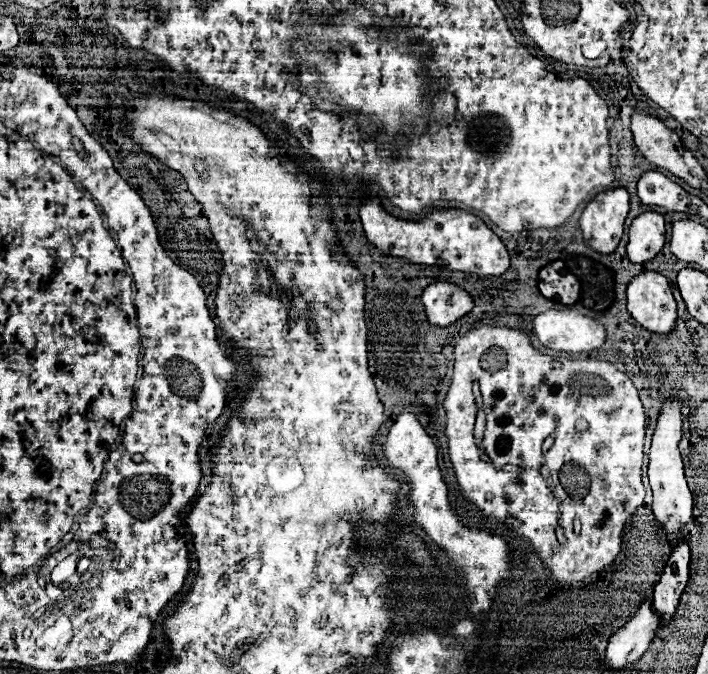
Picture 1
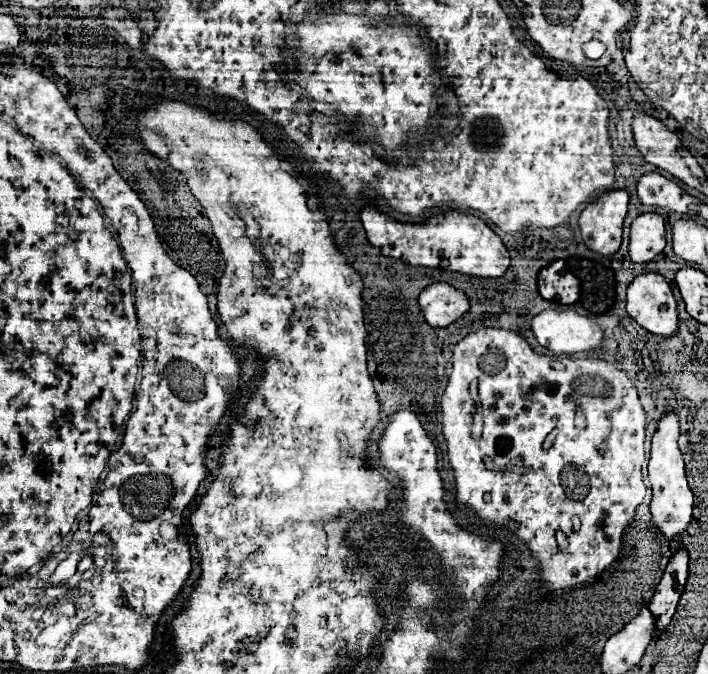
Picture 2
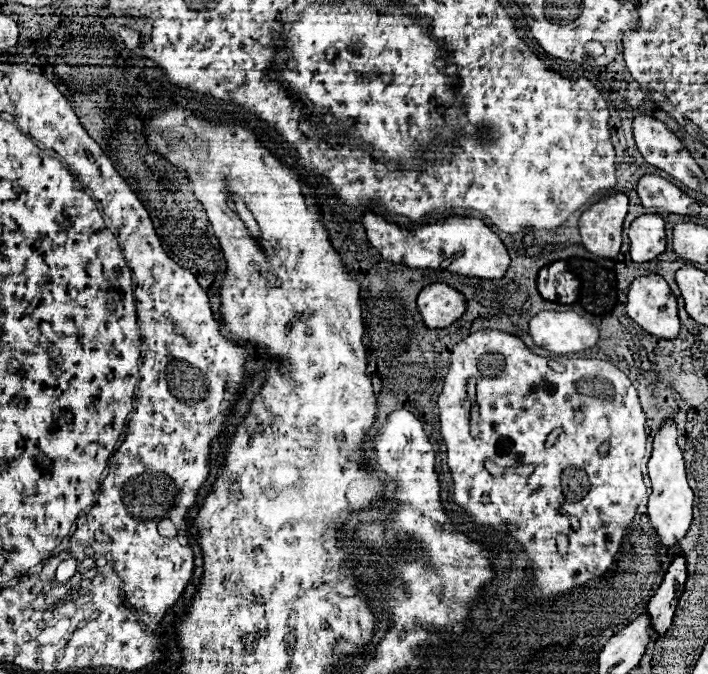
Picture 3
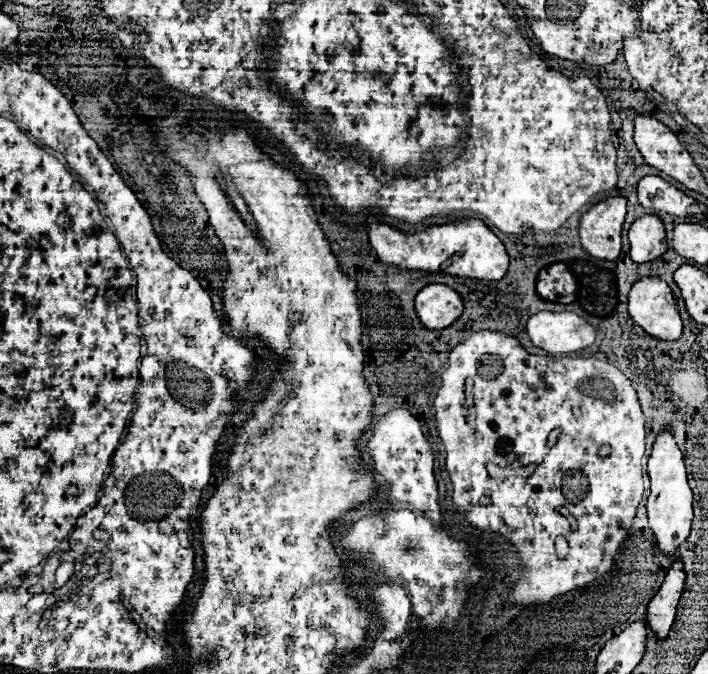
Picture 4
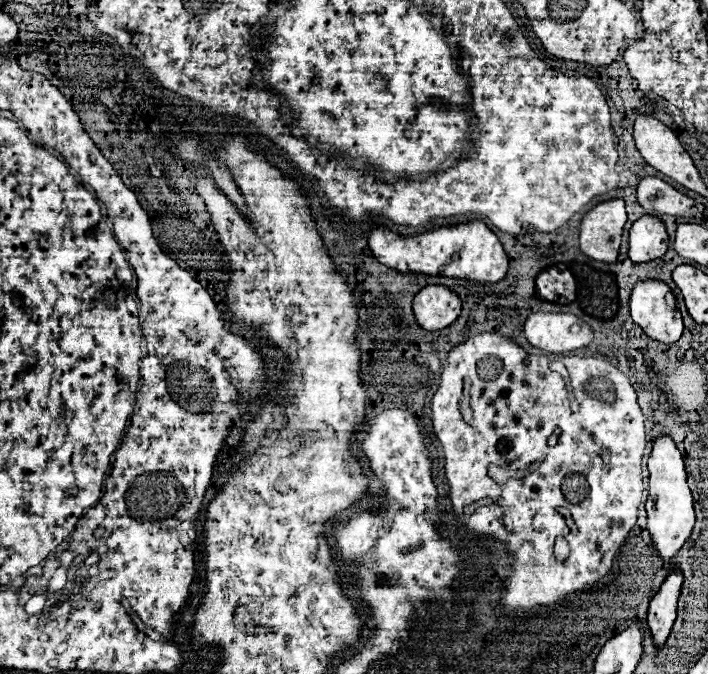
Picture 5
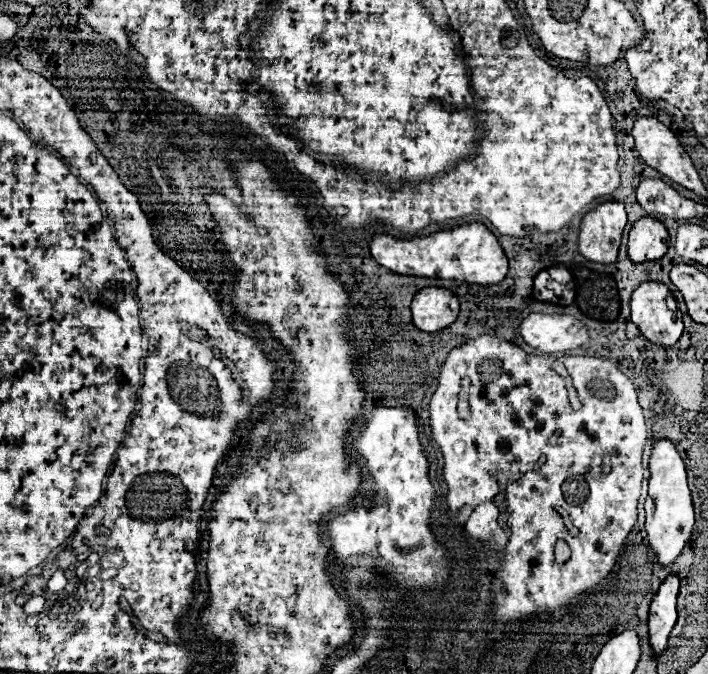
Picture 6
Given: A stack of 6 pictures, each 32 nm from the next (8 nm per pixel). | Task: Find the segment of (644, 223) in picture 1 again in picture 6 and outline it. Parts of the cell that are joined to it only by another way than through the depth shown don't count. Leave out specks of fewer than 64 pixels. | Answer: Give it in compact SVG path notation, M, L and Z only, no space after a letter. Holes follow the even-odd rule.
M640 218L628 234L630 260L640 264L644 260L660 260L668 252L668 232L656 218Z

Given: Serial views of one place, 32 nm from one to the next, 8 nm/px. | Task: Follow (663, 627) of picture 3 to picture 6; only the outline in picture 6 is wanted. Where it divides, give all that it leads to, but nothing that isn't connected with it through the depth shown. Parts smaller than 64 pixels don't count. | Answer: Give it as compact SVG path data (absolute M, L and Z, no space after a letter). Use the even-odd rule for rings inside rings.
M668 576L650 604L648 640L654 656L660 656L664 648L668 648L668 636L676 624L678 588L680 588L680 580L676 576Z

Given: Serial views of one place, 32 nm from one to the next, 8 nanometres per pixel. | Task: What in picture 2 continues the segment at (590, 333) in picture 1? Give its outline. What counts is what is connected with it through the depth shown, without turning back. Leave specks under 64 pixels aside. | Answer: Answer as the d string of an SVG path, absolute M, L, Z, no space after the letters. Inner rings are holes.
M544 310L532 318L530 326L540 346L560 354L584 352L602 342L602 328L574 310Z

